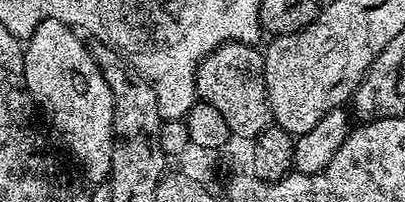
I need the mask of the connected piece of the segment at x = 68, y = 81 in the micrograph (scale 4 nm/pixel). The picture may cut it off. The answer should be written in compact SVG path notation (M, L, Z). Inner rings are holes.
M61 20L39 22L23 48L25 89L43 116L45 111L46 118L53 123L70 154L81 163L80 175L90 185L104 185L109 178L113 157L113 95L111 86L107 86L107 78L95 62L90 45L85 45L80 38Z

